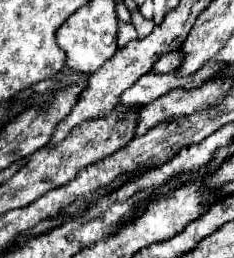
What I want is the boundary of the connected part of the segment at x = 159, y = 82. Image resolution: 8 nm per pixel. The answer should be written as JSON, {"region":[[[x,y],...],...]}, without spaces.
{"region":[[[211,62],[199,68],[195,76],[187,76],[187,80],[179,80],[175,72],[169,72],[169,74],[149,72],[147,76],[141,76],[135,86],[123,92],[121,104],[141,104],[143,106],[143,104],[149,104],[151,100],[157,100],[159,96],[163,96],[163,92],[169,92],[171,88],[197,88],[203,76],[211,76]]]}

